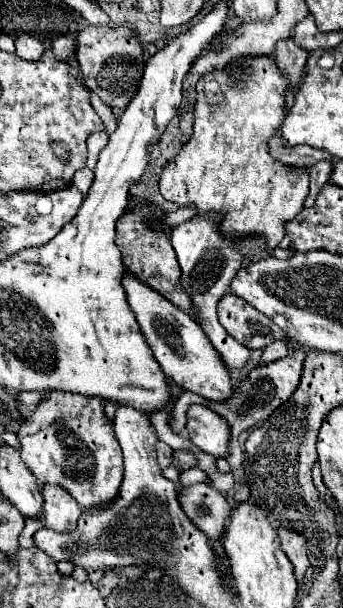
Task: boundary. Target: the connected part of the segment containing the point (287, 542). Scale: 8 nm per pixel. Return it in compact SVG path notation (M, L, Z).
M279 527L279 539L281 539L281 549L289 557L289 561L293 563L297 581L301 583L303 581L303 573L309 567L309 561L307 561L307 539L301 533L295 533L295 531L285 529L285 527Z

